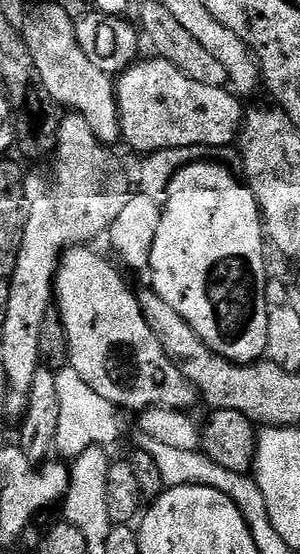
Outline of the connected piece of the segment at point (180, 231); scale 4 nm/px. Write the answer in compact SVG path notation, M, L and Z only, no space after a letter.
M200 161L186 164L173 176L162 199L158 237L154 237L150 287L166 305L182 313L214 353L232 363L251 365L261 362L268 353L266 285L270 272L264 264L266 236L260 207L252 190L236 179L222 164Z

